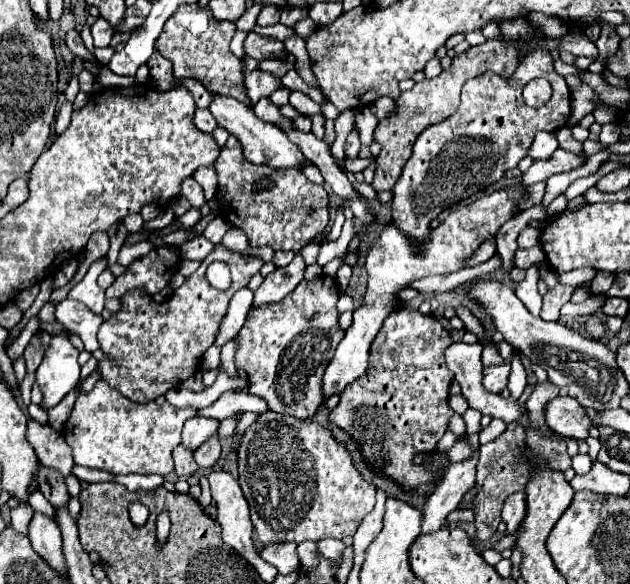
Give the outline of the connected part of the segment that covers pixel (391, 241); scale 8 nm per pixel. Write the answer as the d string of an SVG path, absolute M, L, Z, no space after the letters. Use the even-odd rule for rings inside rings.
M513 185L509 189L501 189L501 191L495 191L487 197L481 197L477 201L473 201L471 205L467 207L461 207L457 211L453 211L437 229L431 229L431 235L429 239L421 245L421 247L415 247L411 243L409 237L405 237L395 225L387 225L375 243L369 245L367 253L365 253L365 269L369 273L369 283L367 283L367 293L363 297L363 305L357 307L353 311L353 325L345 331L345 337L341 339L341 343L337 345L337 351L329 363L329 367L325 369L325 377L323 377L323 397L331 397L335 393L341 393L351 381L355 381L359 375L363 375L367 371L367 365L369 365L369 347L377 335L377 331L381 329L383 321L387 315L391 315L393 311L393 303L397 301L395 293L401 291L401 289L407 289L407 285L413 281L413 279L421 279L421 277L429 277L429 275L443 275L443 273L453 273L457 269L463 267L463 261L489 237L493 237L499 227L509 221L513 217L513 207L515 207L515 199L517 197L523 197L525 195L525 187L523 185Z

